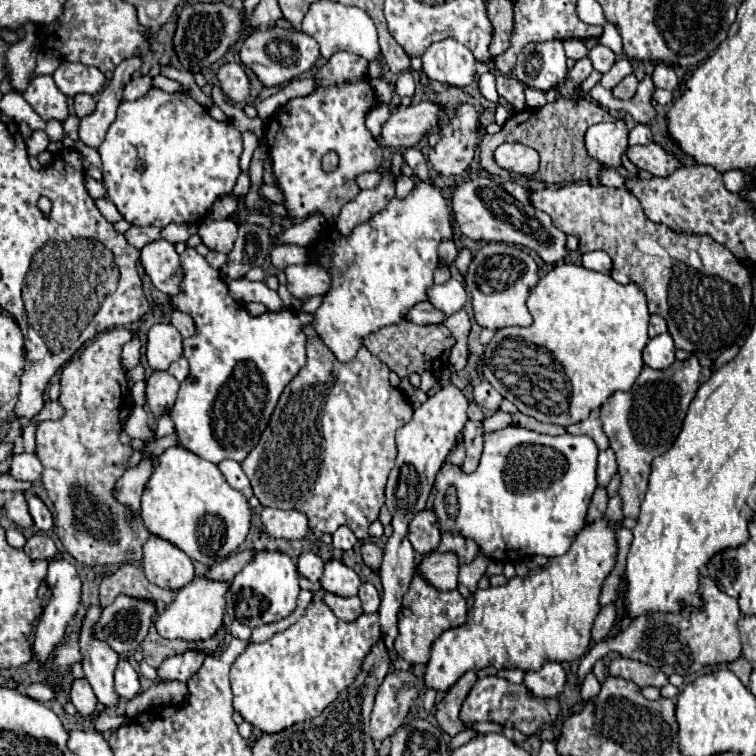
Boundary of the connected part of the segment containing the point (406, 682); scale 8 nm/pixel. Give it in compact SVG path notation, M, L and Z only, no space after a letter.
M393 670L385 676L377 690L369 722L371 738L375 742L389 738L403 724L413 700L417 698L417 682L415 674L401 670Z

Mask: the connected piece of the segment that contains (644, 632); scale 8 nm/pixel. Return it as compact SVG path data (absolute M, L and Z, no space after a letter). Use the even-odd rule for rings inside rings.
M701 576L701 588L699 588L705 606L701 610L689 610L683 614L653 614L653 616L641 616L635 622L631 622L617 638L603 640L595 648L591 648L581 660L577 668L577 680L579 686L583 684L587 672L593 668L593 664L603 658L607 652L615 650L623 658L639 660L649 666L655 666L663 670L665 674L681 674L687 676L691 672L699 672L703 666L713 664L729 664L741 656L741 642L739 642L739 630L737 620L741 618L737 600L731 596L725 596L709 576Z

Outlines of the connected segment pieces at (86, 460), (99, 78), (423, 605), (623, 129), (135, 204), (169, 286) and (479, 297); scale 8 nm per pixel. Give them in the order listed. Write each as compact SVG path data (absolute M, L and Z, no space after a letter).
M113 328L97 336L89 342L83 352L71 358L61 372L61 396L59 404L65 408L65 416L57 422L41 422L37 426L37 448L35 454L43 464L43 486L55 506L59 516L59 540L65 550L81 564L123 564L123 562L139 562L141 548L149 538L149 530L141 524L141 520L127 522L127 510L113 500L113 484L125 472L125 460L131 454L129 446L119 442L119 432L133 408L131 394L127 388L127 378L121 368L121 348L133 338L137 332L127 328Z
M65 60L53 72L53 80L65 96L77 96L81 92L97 94L105 86L105 76L97 68L85 66L81 62L65 62Z
M415 572L409 590L403 596L403 606L399 612L399 636L395 640L395 652L401 658L405 658L409 664L427 664L433 640L443 630L465 624L465 620L467 620L467 602L457 590L453 590L453 592L437 590L435 586L431 586L423 578L421 572Z
M623 120L595 124L585 134L589 156L609 168L621 168L621 154L627 148L627 126Z
M151 88L145 96L133 102L123 100L119 104L117 118L111 122L99 152L103 152L103 182L107 186L107 200L117 206L129 224L153 224L163 228L171 222L201 224L211 204L219 196L231 194L237 176L241 174L239 158L243 152L243 140L241 132L231 122L213 120L207 114L207 108L195 102L189 94L167 94L159 88Z
M165 238L149 242L141 250L141 264L155 288L169 296L177 296L181 292L183 268L179 254L175 252L175 244Z
M491 242L485 244L473 258L467 274L465 286L473 296L473 312L479 326L489 330L499 330L507 326L529 326L531 314L525 306L525 300L531 288L537 284L537 264L535 260L525 254L521 246L515 244L499 244Z

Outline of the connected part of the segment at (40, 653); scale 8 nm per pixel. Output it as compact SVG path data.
M53 560L49 564L47 586L51 590L51 600L47 602L47 606L43 610L43 616L39 620L39 626L35 630L35 640L33 640L33 652L41 662L45 662L51 656L53 648L63 640L65 628L67 628L69 620L75 616L75 612L77 612L77 608L81 604L81 580L79 580L79 574L77 574L77 570L75 570L75 566L71 562Z

